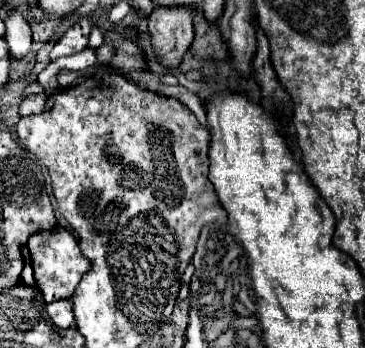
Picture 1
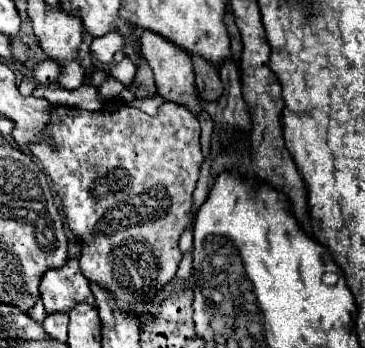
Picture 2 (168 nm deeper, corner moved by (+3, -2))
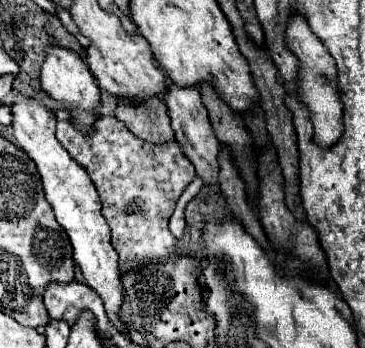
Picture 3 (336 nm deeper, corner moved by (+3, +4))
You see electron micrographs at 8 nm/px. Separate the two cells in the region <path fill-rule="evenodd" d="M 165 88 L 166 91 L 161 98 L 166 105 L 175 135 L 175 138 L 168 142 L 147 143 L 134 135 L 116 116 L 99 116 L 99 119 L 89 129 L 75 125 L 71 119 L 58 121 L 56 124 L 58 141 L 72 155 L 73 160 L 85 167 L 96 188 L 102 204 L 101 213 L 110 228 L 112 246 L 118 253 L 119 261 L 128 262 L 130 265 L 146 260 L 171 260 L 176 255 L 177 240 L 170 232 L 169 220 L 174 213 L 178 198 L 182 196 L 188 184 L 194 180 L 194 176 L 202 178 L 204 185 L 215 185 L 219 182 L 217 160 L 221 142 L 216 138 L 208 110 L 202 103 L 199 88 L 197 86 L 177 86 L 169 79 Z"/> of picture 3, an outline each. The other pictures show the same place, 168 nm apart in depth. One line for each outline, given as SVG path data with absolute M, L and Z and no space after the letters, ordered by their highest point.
M167 80L166 91L161 96L171 119L171 127L176 141L184 148L184 154L192 160L196 174L203 180L203 184L215 185L219 182L219 166L217 163L221 142L216 138L210 123L208 110L201 100L197 86L177 86Z
M99 116L89 129L75 125L71 119L58 121L56 137L64 149L72 155L73 160L85 167L92 180L102 204L101 213L110 228L112 246L118 253L119 261L133 265L146 260L171 260L176 255L177 240L169 229L170 216L174 213L178 198L194 180L194 176L197 176L192 160L186 157L184 148L176 138L159 144L147 143L134 135L116 116Z

